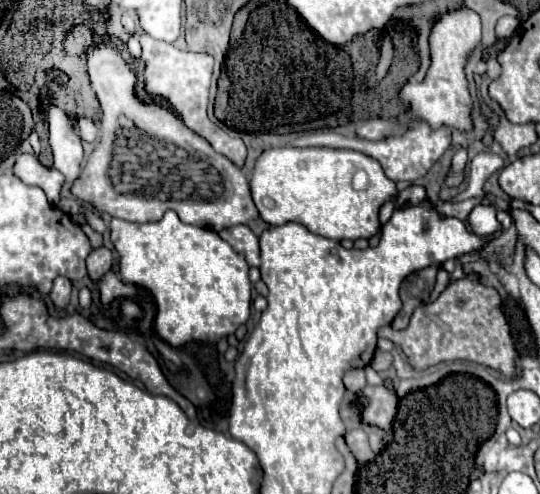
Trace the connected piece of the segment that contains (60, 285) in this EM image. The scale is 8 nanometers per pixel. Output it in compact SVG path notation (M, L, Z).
M59 276L51 288L51 300L57 308L65 308L69 302L69 296L71 296L71 280L65 276Z

